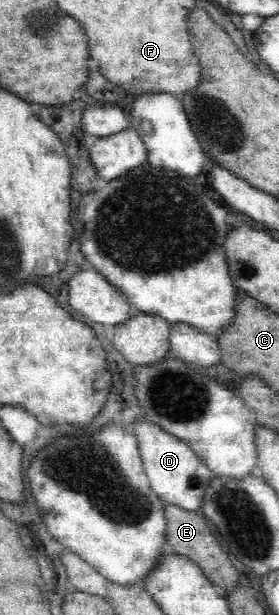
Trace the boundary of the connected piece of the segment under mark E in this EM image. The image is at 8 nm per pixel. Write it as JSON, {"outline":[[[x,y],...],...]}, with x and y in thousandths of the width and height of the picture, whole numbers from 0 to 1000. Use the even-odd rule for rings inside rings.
{"outline":[[[591,821],[588,844],[595,852],[588,883],[599,894],[681,907],[792,961],[821,959],[867,946],[864,932],[839,924],[824,906],[753,867],[753,852],[717,839],[710,831],[667,831],[631,821]]]}

